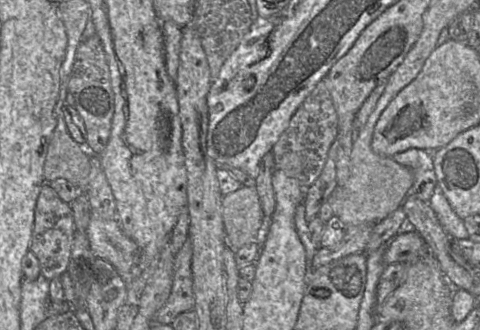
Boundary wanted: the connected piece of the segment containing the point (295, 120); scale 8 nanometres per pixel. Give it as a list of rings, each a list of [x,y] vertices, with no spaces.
[[[323,78],[296,110],[288,128],[274,144],[272,151],[276,168],[297,179],[304,188],[310,187],[321,174],[329,149],[337,135],[337,113],[325,78]]]

